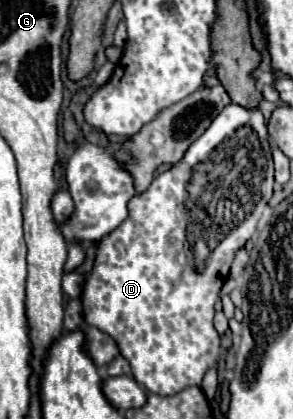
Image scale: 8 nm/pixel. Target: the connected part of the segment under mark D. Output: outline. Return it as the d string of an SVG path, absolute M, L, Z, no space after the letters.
M230 103L222 109L222 113L212 121L212 125L206 129L206 133L196 139L190 149L186 151L184 159L178 161L176 165L172 165L168 171L164 171L162 175L158 175L152 185L148 187L146 195L136 195L130 201L130 215L126 219L126 223L122 223L122 227L114 229L110 235L106 235L98 247L98 257L92 269L92 277L98 279L98 283L86 283L84 291L82 291L82 305L84 305L84 321L92 327L98 327L100 331L108 333L110 337L116 339L120 353L130 361L132 367L132 375L134 379L138 379L138 383L142 383L142 387L146 387L148 391L156 393L156 395L176 395L186 387L194 387L200 385L206 371L210 371L216 365L216 359L220 355L220 337L212 325L212 317L214 317L214 303L218 301L220 289L224 285L224 281L230 275L230 265L236 257L236 253L252 239L252 235L256 233L258 221L262 217L262 211L266 207L266 203L270 201L274 191L274 161L272 161L272 147L270 147L270 135L264 123L264 115L258 109L246 111L246 107L240 107L236 103Z

